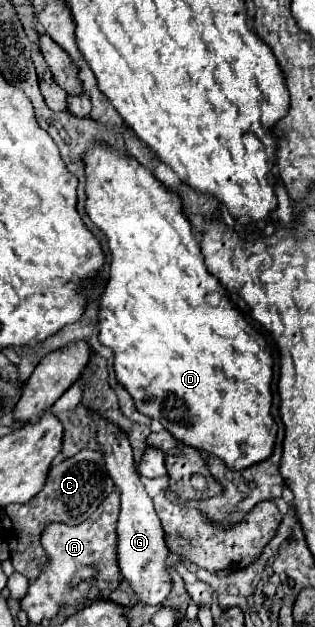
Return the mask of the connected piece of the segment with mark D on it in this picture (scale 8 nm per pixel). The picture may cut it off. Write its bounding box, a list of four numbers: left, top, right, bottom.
[85,143,277,469]

